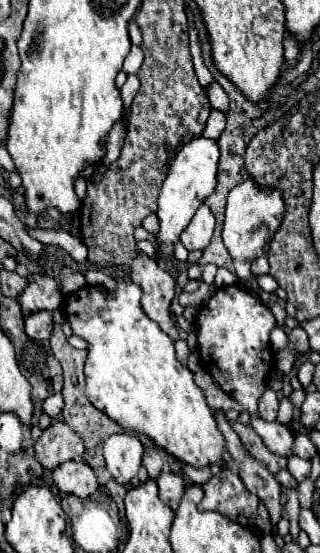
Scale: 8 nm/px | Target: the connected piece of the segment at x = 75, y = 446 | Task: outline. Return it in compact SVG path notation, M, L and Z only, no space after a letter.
M53 422L35 442L35 456L43 468L53 470L63 462L79 460L83 456L83 440L65 422Z

